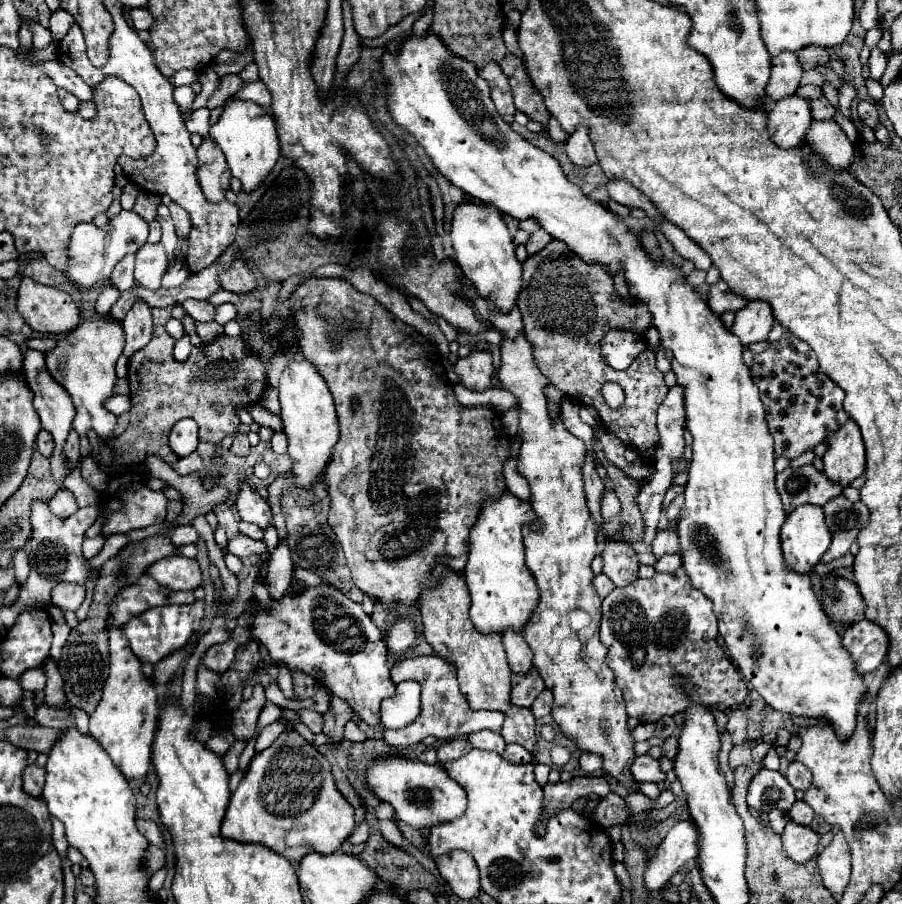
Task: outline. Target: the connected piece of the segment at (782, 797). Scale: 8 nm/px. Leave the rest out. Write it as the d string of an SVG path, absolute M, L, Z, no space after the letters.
M762 768L748 786L748 806L764 814L772 810L786 812L794 800L794 788L786 776L768 768Z

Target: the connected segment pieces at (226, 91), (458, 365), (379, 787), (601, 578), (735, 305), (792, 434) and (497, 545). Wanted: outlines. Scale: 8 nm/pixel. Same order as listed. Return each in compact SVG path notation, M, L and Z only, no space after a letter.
M228 74L228 76L222 76L220 78L220 86L218 90L212 94L212 98L208 100L208 108L218 108L228 96L236 94L240 88L244 86L244 80L238 76L238 74Z
M472 348L470 356L466 356L464 360L458 360L452 368L468 390L488 390L490 388L494 366L492 366L492 356L488 350Z
M374 758L368 766L366 774L368 788L384 802L390 802L396 810L396 816L410 824L416 830L434 828L438 824L456 820L466 814L468 808L468 796L464 794L464 788L452 780L440 764L424 764L424 762L412 762L404 758Z
M598 574L598 576L594 576L592 584L594 584L594 588L596 588L596 592L598 592L600 598L608 596L608 592L612 592L612 588L614 588L612 580L610 580L606 574Z
M718 280L718 284L710 286L708 292L708 306L716 316L722 316L724 312L738 312L746 306L742 296L734 296L734 292L728 292L728 286Z
M784 332L784 336L768 350L756 354L750 372L752 382L760 390L760 400L764 402L766 420L774 436L776 456L786 456L788 460L794 460L800 454L814 450L820 442L834 434L840 424L846 424L850 420L850 416L842 408L842 388L836 386L820 370L812 348L790 332Z
M504 488L500 496L486 496L482 500L478 520L470 528L468 562L462 570L472 598L470 618L478 630L522 630L528 614L532 614L538 602L538 588L524 564L522 546L522 524L530 524L534 516L536 514L532 512L532 506L514 496L508 488Z

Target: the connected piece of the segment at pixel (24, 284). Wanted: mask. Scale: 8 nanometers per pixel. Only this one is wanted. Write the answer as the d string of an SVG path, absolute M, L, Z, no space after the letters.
M24 276L16 296L20 316L38 332L60 334L70 332L80 324L80 310L72 298L54 288Z

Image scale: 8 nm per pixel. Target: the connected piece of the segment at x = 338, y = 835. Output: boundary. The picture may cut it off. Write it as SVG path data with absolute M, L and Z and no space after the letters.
M286 730L252 758L230 798L222 836L238 842L260 842L298 862L310 850L336 852L352 834L354 824L354 806L336 788L326 756L296 730Z

